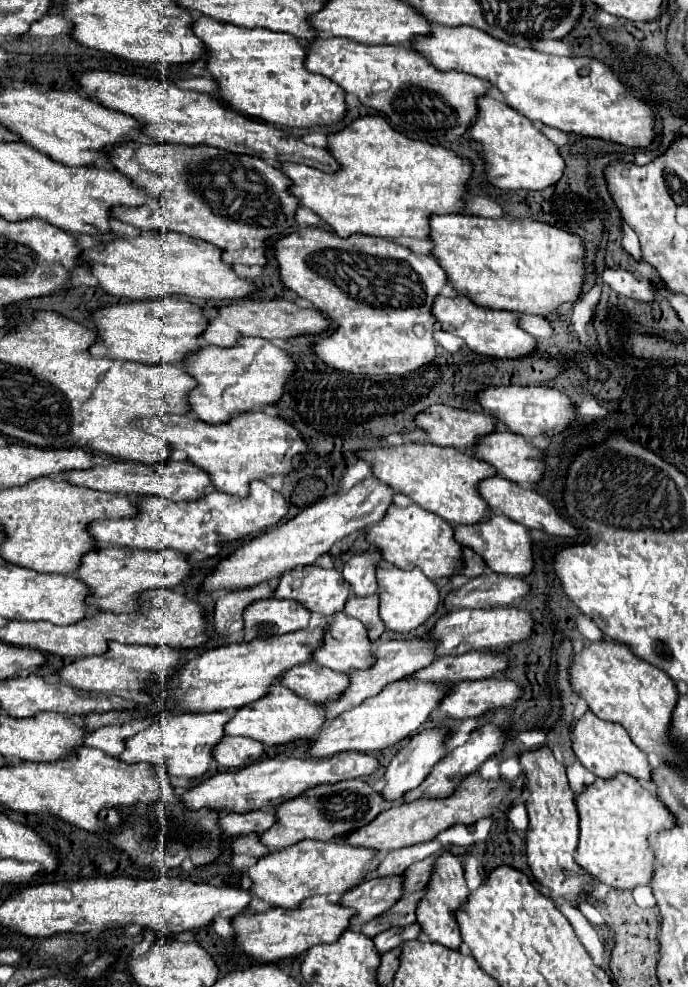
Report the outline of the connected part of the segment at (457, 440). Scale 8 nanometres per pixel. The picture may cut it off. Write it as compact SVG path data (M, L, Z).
M435 404L415 414L415 426L427 434L429 442L459 450L471 448L475 438L493 432L495 424L497 422L489 418L489 414L457 410L445 404Z

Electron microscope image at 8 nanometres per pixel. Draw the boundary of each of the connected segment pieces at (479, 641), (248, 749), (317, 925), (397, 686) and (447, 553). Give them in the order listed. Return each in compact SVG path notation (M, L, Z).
M495 608L495 610L455 610L443 616L431 632L427 632L425 640L435 646L435 656L461 656L467 652L501 648L509 642L519 642L529 638L533 628L533 618L529 612L517 608Z
M223 736L213 750L213 760L223 768L241 768L253 764L263 754L257 740L245 736Z
M327 896L307 898L297 908L269 908L257 914L239 914L232 920L235 936L231 950L247 954L259 964L271 964L281 958L293 958L315 944L335 942L335 938L339 938L339 934L349 926L351 916L353 910L341 908Z
M391 682L387 684L377 696L367 698L361 706L343 712L333 722L321 728L319 736L315 736L307 748L307 756L311 758L331 758L341 752L363 752L371 754L381 748L393 746L399 740L407 738L411 732L415 732L429 714L437 708L439 700L445 696L449 684L431 684L431 682Z
M391 504L381 522L365 530L367 530L365 536L367 542L383 554L385 562L397 568L403 570L419 568L427 578L437 578L437 576L449 578L461 566L461 546L453 540L453 528L449 526L449 522L423 510L417 504L405 508L399 504Z

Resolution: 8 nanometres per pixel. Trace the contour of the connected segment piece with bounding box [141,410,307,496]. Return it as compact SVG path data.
M257 410L239 412L221 424L209 424L199 418L195 420L187 414L171 414L143 418L141 426L143 430L153 428L153 434L167 440L171 450L183 450L191 464L209 474L215 490L237 496L247 494L251 480L291 472L291 460L307 452L305 442L297 442L297 430L291 424L287 424L283 418Z

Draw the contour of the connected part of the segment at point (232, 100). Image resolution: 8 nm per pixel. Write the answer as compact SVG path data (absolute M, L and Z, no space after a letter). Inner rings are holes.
M197 16L193 20L193 34L205 42L205 66L207 72L217 82L215 96L223 100L233 110L265 120L269 124L291 126L291 128L307 128L307 126L327 126L343 118L345 114L345 96L343 90L325 76L307 72L303 66L305 48L297 42L295 36L287 32L273 32L269 28L241 28L235 24L217 22L209 16Z

